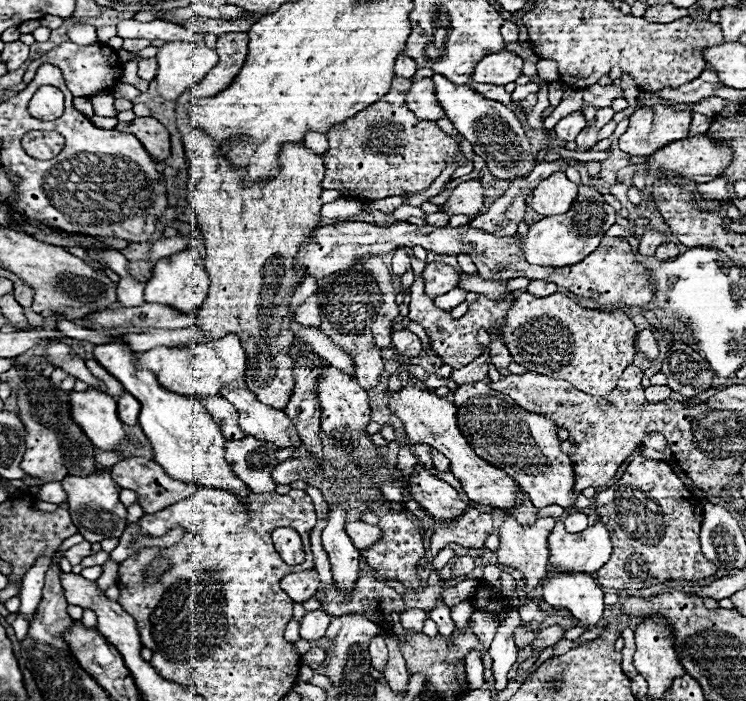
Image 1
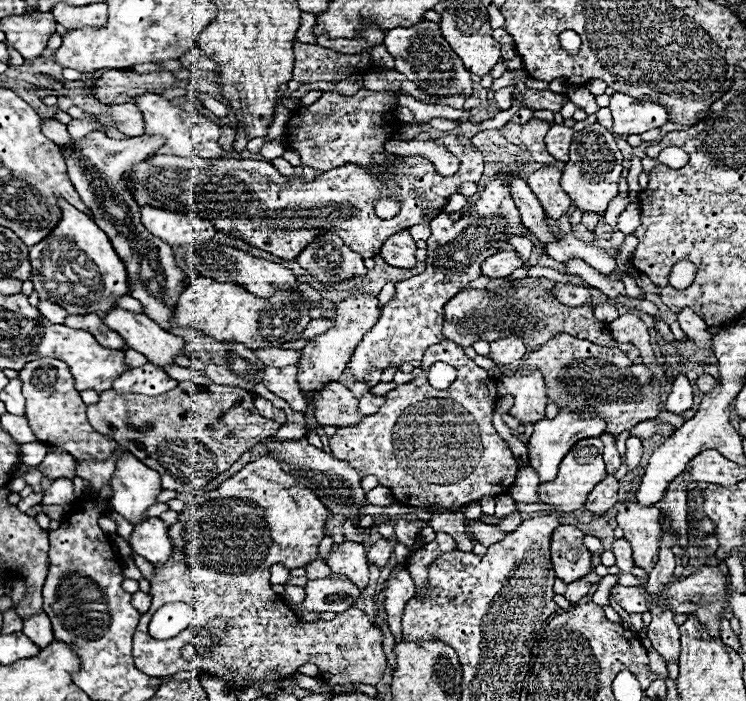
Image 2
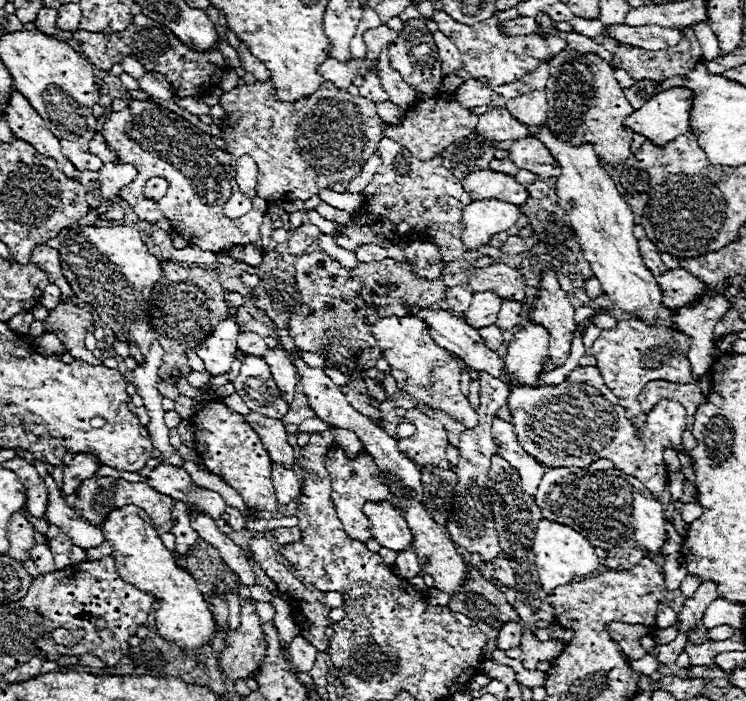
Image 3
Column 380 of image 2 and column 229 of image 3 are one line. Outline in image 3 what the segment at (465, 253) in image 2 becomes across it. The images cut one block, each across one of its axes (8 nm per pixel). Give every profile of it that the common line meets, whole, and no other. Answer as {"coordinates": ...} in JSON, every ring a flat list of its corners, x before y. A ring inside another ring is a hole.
{"coordinates":[[232,314,226,320,218,322,218,326,214,326,214,330,202,340,202,346,198,346,196,354,204,360,208,372,220,376,230,370,238,352,238,334,240,326,236,324,236,316]]}

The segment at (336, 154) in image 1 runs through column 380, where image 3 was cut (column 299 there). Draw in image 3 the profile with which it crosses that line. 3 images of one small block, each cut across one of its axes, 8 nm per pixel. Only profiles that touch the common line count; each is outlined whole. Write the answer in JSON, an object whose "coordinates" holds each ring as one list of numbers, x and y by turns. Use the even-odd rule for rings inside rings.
{"coordinates":[[254,82,236,86,220,98,220,106,226,110,226,122,222,128,222,138,228,144,228,152,236,160,238,156,252,156,258,166,258,186,256,194,266,202,280,200,308,200,318,194,322,188,328,188,332,182,352,182,370,154,376,152,378,142,382,140,384,122,376,112,376,104,364,96,352,96,348,90,336,88,332,82,324,82,312,98,300,98,296,102,280,102,272,82]]}

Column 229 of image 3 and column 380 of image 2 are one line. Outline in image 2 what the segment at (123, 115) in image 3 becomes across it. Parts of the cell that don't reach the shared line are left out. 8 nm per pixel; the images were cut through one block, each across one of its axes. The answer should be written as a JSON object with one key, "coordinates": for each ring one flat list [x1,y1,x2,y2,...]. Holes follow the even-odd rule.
{"coordinates":[[454,134,438,138,436,142,460,160,456,174,440,176,434,164,422,156,394,156,392,162,388,162,386,154,374,154,372,166,386,166,390,170,388,174,370,174,364,166,344,164,318,174,312,182,304,182,298,176,286,182,288,178,266,160,154,156,134,168,130,188,140,206,150,204,206,218,216,230,244,238,252,246,284,260,294,260,302,246,314,240,314,230,334,230,362,258,374,258,392,234,436,218,440,214,438,210,444,208,448,198,456,194,464,182,480,182,482,154,478,150,460,148,458,136],[378,198,396,200,400,212,390,220,376,218,374,202]]}

